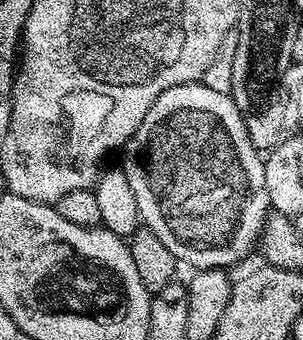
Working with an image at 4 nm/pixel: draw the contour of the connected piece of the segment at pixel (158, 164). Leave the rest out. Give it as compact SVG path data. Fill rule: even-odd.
M203 83L179 85L178 87L170 87L170 91L162 91L162 95L158 95L158 99L150 107L150 111L146 111L146 119L142 119L138 131L134 131L132 140L128 142L126 149L127 152L123 154L125 157L122 168L126 179L130 179L130 188L138 198L140 220L147 228L154 231L154 235L158 235L158 239L162 239L162 243L166 243L166 247L170 247L170 251L176 256L177 262L184 264L185 261L186 264L193 265L191 268L196 271L201 269L227 270L228 265L238 264L251 249L253 252L257 248L261 226L267 221L270 212L268 196L264 190L266 187L264 163L261 150L257 149L256 144L250 139L246 123L231 96L212 91Z

